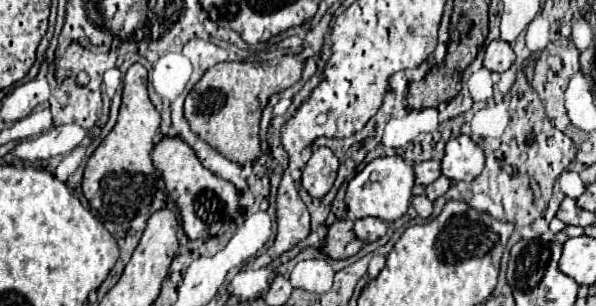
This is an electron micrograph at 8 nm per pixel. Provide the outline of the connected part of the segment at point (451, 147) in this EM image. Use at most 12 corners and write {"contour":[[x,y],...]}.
{"contour":[[464,134],[446,142],[442,174],[472,182],[484,168],[482,150]]}

